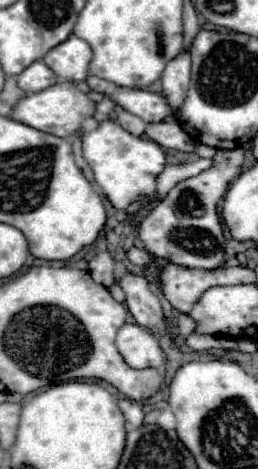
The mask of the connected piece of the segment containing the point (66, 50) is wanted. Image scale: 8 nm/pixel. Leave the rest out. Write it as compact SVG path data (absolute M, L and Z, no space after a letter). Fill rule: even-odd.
M69 37L61 45L53 47L45 57L45 65L57 73L59 79L81 83L89 77L89 63L93 59L91 47L79 37Z

